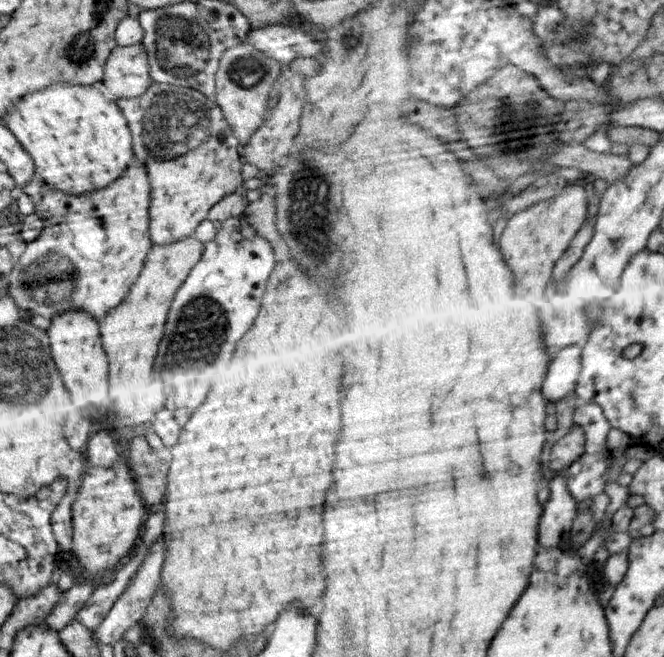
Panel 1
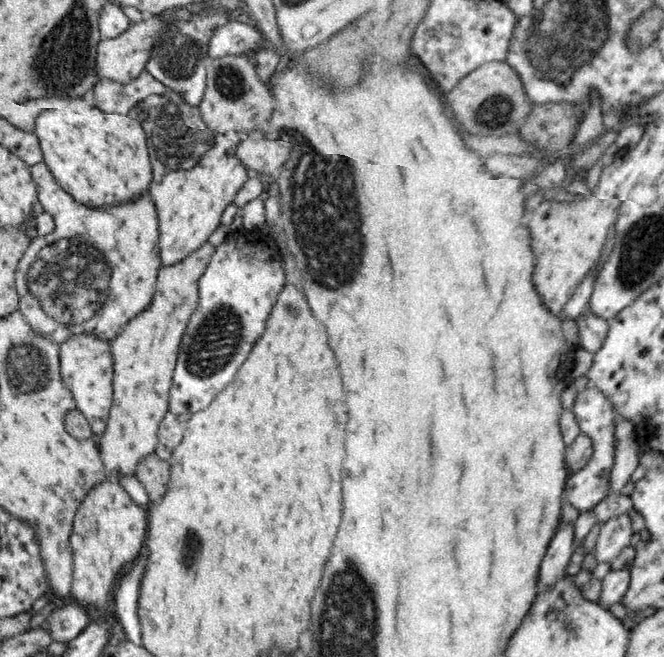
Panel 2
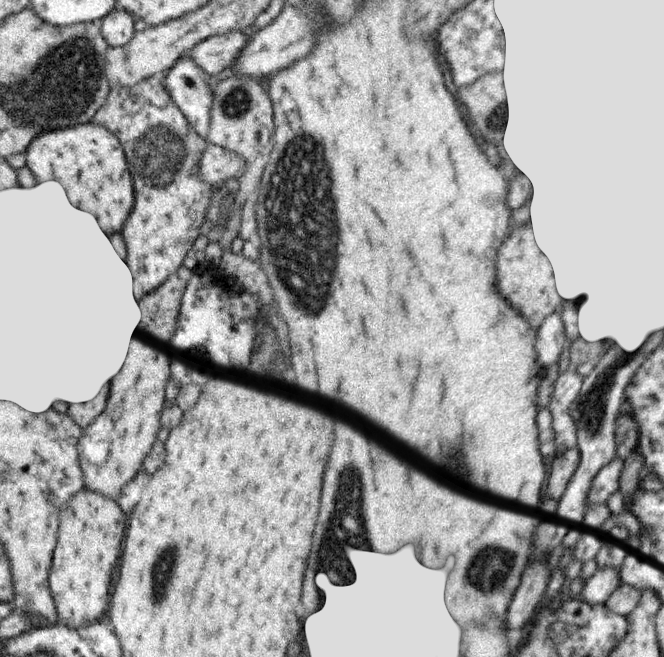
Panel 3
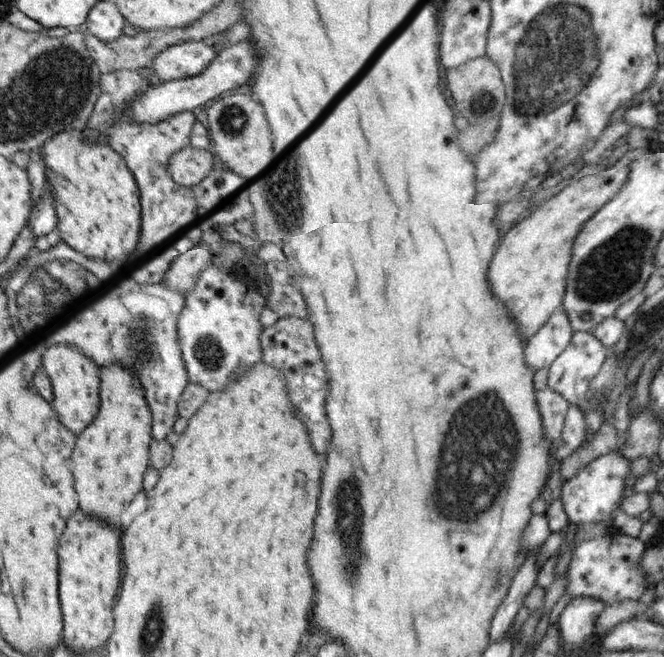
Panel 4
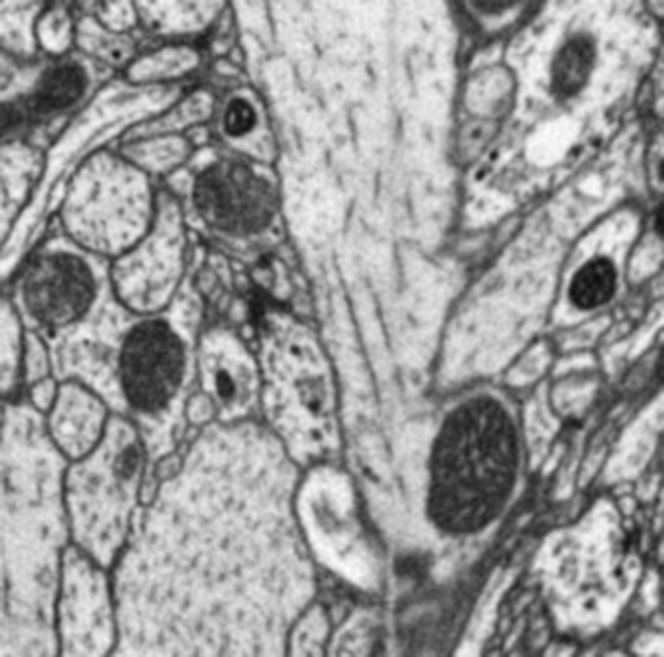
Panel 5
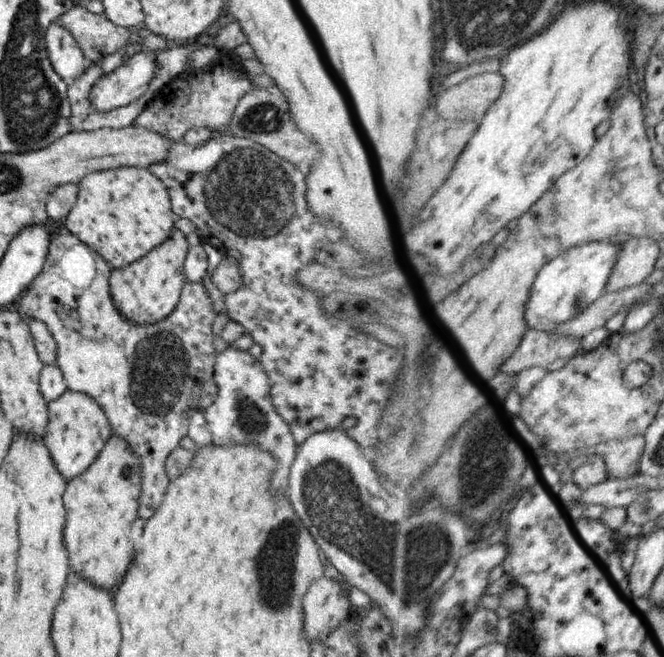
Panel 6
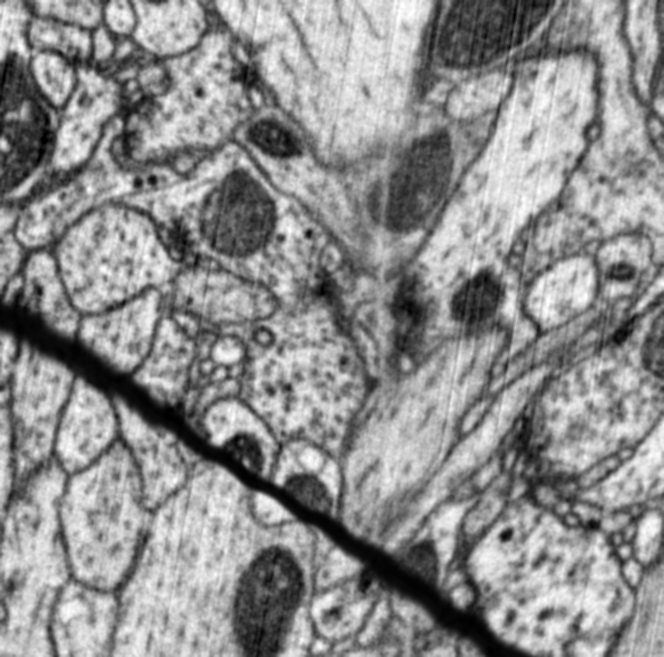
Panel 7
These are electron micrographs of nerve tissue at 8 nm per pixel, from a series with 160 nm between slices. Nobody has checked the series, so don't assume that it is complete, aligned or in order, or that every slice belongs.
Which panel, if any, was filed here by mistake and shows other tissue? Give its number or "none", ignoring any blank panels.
none

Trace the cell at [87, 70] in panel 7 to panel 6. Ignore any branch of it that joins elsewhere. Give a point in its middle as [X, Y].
[125, 86]

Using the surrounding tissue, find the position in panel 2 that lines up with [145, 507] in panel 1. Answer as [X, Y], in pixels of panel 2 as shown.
[152, 510]

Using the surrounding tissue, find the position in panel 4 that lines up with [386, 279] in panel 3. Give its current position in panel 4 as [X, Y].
[395, 253]

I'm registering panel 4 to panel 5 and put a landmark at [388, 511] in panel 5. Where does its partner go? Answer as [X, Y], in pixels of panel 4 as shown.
[395, 504]

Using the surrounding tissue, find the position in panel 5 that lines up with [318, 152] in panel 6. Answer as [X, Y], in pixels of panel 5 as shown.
[304, 160]

